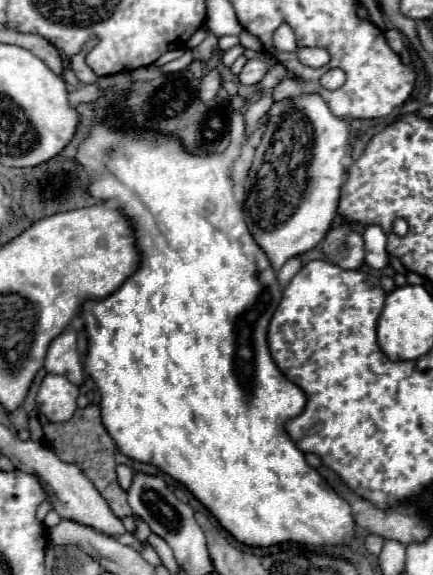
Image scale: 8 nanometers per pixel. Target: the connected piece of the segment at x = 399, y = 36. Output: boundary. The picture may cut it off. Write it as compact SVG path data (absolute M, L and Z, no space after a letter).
M387 29L387 31L385 31L385 37L387 37L387 43L389 43L389 47L391 47L393 51L397 51L397 53L403 51L405 39L403 39L403 33L401 33L401 31L397 31L397 29Z

